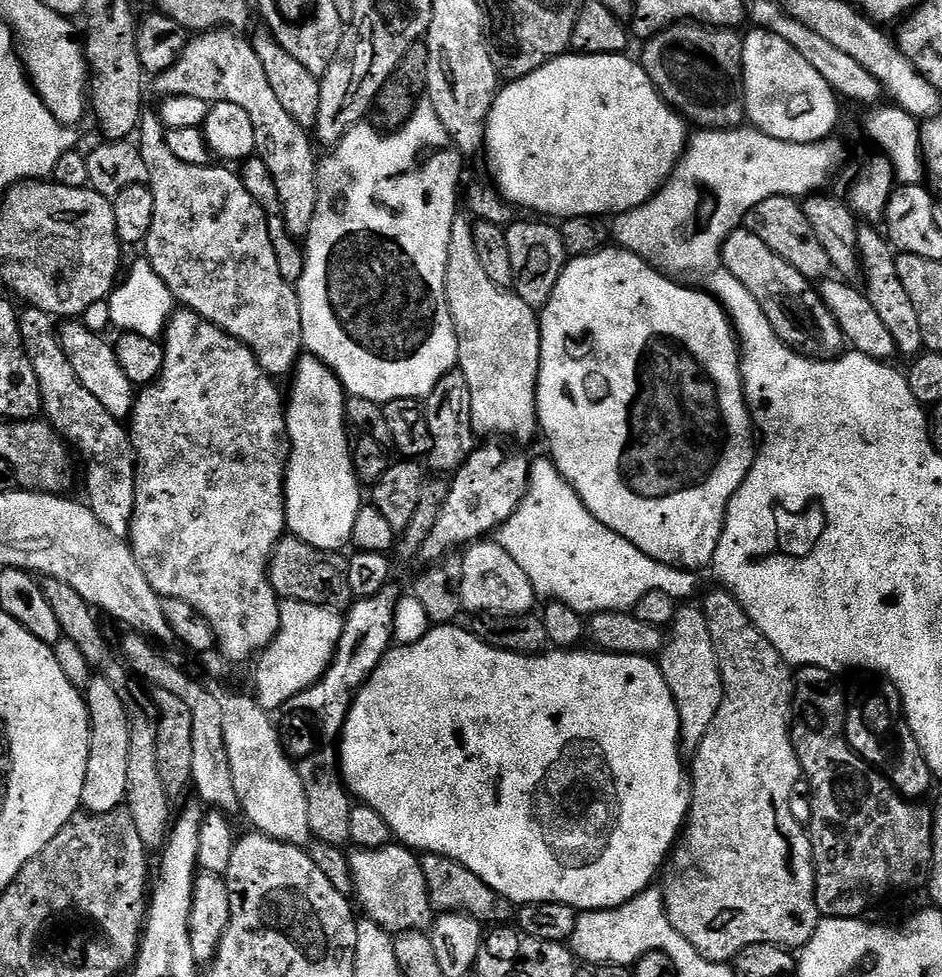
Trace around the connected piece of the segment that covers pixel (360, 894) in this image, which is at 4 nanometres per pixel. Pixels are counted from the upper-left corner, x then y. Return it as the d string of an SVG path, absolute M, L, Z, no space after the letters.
M393 842L378 850L353 853L348 856L348 869L352 871L354 896L360 899L367 919L381 924L393 934L431 929L434 913L426 890L426 878L422 878L422 868L413 849Z

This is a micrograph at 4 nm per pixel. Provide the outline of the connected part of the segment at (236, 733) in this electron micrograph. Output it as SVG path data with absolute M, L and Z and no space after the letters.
M192 684L182 692L184 700L192 708L197 717L205 716L208 720L220 723L220 740L224 743L222 749L226 769L234 786L234 794L242 809L242 816L252 823L251 827L257 832L281 840L287 844L307 845L313 839L310 830L310 820L306 818L306 798L302 778L298 778L293 761L287 752L280 747L279 741L272 729L269 713L256 705L255 699L243 700L240 696L231 696L228 692L211 692L208 688L199 688Z

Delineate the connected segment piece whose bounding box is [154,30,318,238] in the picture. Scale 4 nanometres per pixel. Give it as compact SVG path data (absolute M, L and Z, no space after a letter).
M221 30L202 32L193 35L182 50L178 62L170 66L162 75L155 77L154 84L161 97L189 96L202 98L209 105L234 102L250 114L254 122L255 155L270 166L274 182L284 211L286 226L297 238L307 237L310 222L318 206L318 186L316 185L316 166L318 155L312 149L313 137L309 129L300 125L282 108L270 86L266 73L251 43L243 35Z

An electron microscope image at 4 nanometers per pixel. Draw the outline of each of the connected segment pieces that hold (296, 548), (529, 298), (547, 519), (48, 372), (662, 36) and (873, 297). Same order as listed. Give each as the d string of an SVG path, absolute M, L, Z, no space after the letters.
M285 534L276 544L268 561L268 581L281 601L297 600L333 610L344 610L353 603L348 573L349 557L310 546L296 536Z
M524 218L517 219L515 224L509 224L506 228L506 246L510 246L510 263L514 265L514 291L517 296L522 298L522 302L526 302L531 306L531 308L540 310L543 309L544 305L547 304L548 299L550 298L550 294L554 294L554 286L558 286L558 278L562 274L562 270L564 269L565 264L568 263L570 257L568 254L568 247L564 244L564 234L563 231L559 227L551 228L551 223L548 222L541 222L539 219L536 218L528 218L532 220L524 220Z
M533 459L528 474L528 492L518 506L518 510L498 529L498 543L522 570L541 597L552 602L565 604L567 608L581 614L597 612L627 613L635 609L636 603L646 594L666 592L677 601L690 600L697 588L699 576L695 571L670 567L642 554L634 542L626 542L622 534L610 530L582 502L582 498L569 486L564 475L556 468L551 459Z
M28 306L19 313L19 317L24 349L30 358L30 366L34 366L38 390L42 394L43 415L47 423L51 424L77 453L80 451L84 455L84 460L88 463L88 509L94 514L94 518L98 518L98 522L115 536L127 537L134 518L138 463L136 447L129 429L116 420L106 410L106 406L102 406L102 402L98 402L98 398L94 398L94 394L90 394L90 390L82 386L82 382L78 382L78 374L74 374L74 366L70 366L70 358L66 358L60 345L58 324L53 316Z
M695 22L670 24L657 36L649 38L643 48L644 53L638 60L644 65L650 82L689 125L697 124L695 127L700 130L723 130L738 128L745 123L744 36L737 29L712 28Z
M860 226L857 232L862 278L866 280L865 296L880 315L882 322L889 328L890 334L894 335L897 353L914 358L923 351L924 344L918 314L915 313L914 304L898 276L895 251L888 243L887 235L879 227Z

